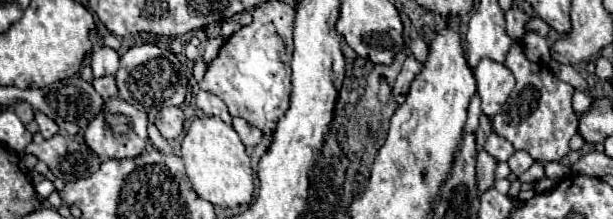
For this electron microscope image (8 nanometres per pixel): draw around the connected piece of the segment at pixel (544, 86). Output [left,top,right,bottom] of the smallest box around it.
[491,43,577,161]

